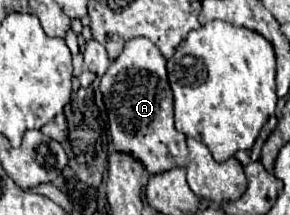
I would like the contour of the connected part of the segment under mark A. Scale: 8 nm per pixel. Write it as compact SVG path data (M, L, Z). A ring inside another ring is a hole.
M134 37L124 45L122 55L116 61L112 61L108 71L104 73L104 77L100 81L100 91L104 95L110 135L112 135L116 151L132 153L134 157L138 157L144 163L144 167L152 175L168 171L170 167L186 167L186 163L188 163L186 135L176 131L176 127L174 127L174 97L172 97L172 89L170 89L168 77L166 77L166 59L162 57L158 47L150 39Z

